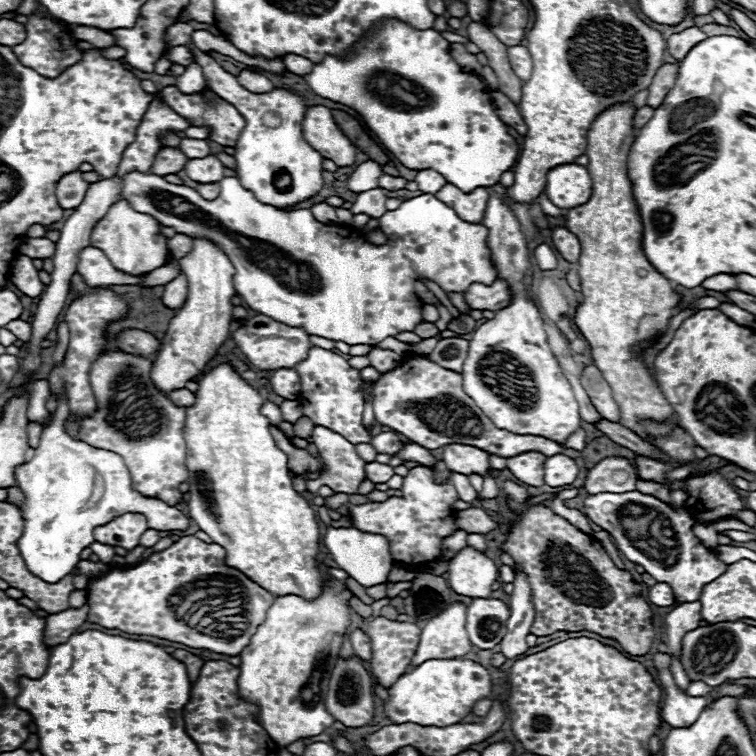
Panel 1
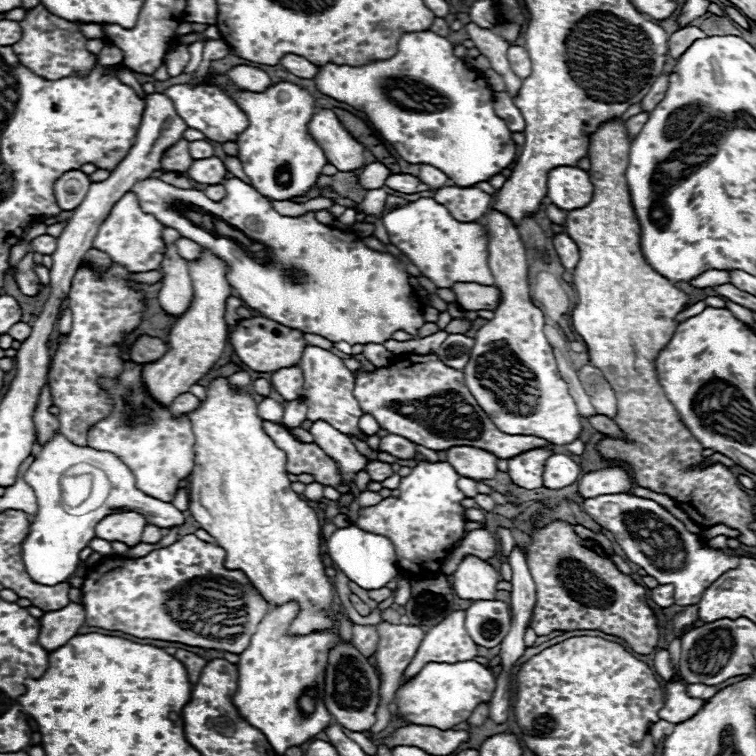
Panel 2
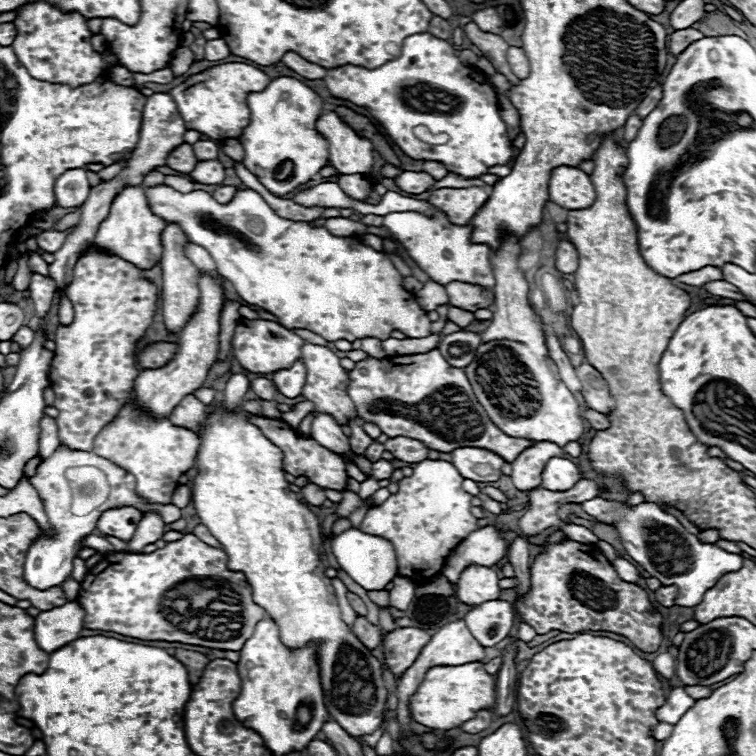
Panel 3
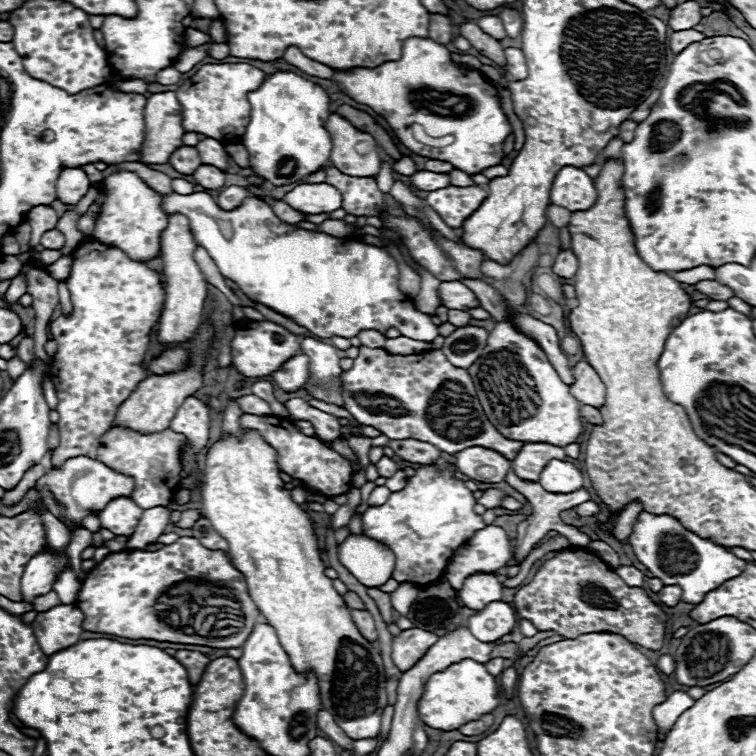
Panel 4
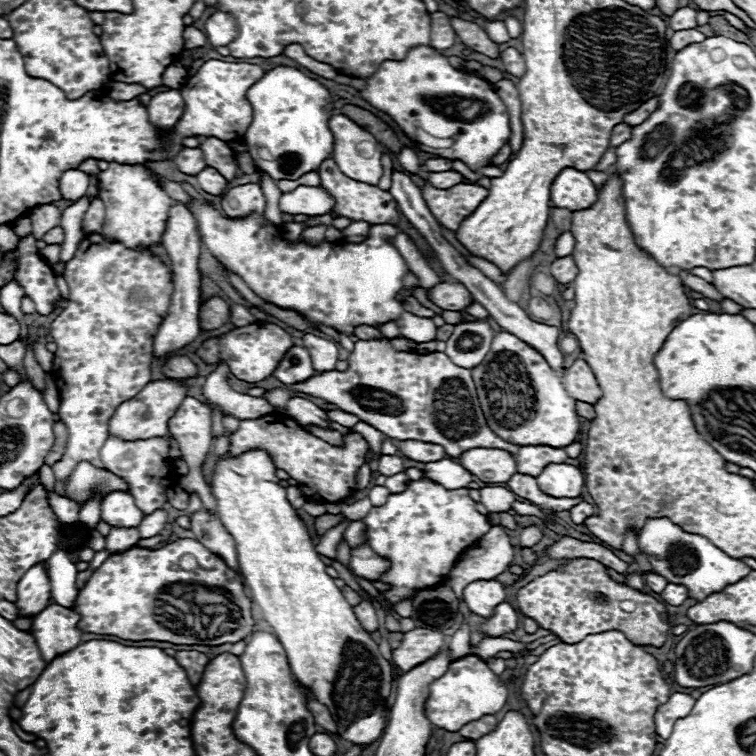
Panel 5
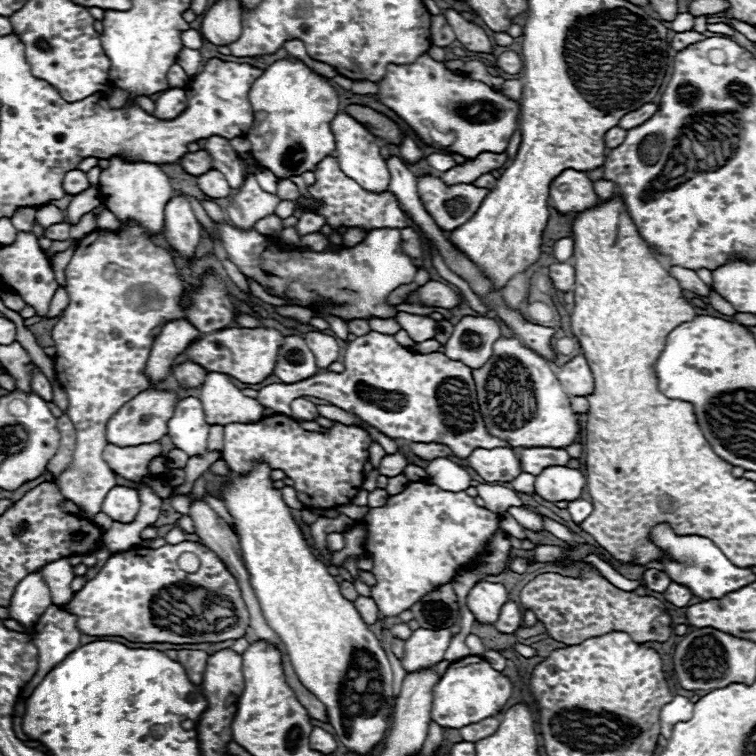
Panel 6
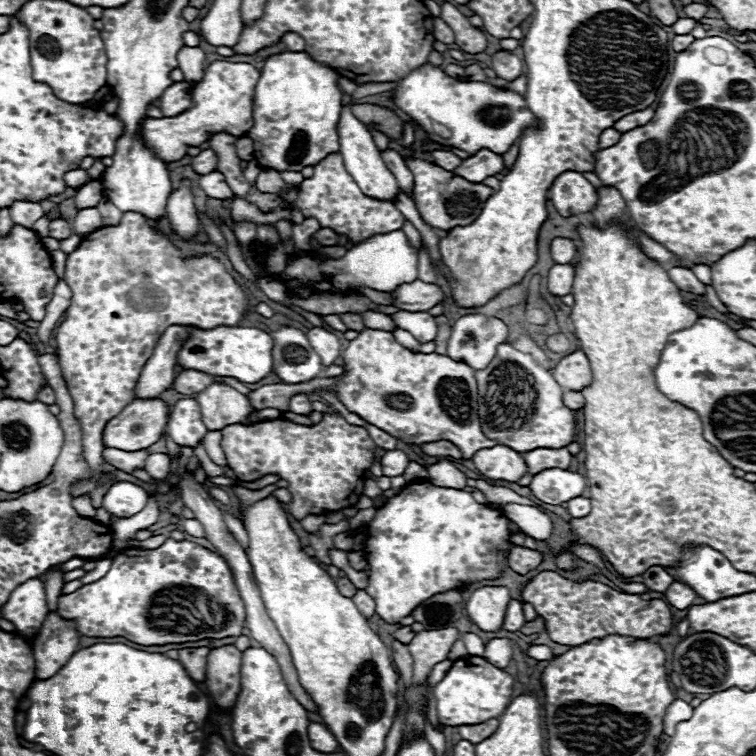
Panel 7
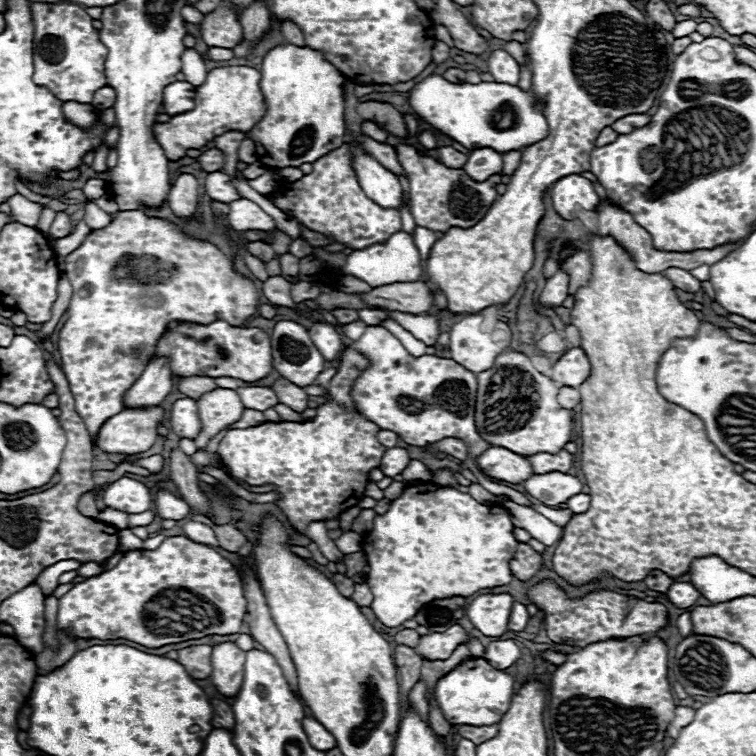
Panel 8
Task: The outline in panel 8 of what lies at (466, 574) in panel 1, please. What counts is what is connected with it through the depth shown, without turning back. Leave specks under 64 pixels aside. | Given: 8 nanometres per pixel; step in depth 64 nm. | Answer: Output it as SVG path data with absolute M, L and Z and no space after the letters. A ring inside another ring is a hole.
M480 594L468 606L466 616L484 636L498 638L508 632L512 604L510 594Z

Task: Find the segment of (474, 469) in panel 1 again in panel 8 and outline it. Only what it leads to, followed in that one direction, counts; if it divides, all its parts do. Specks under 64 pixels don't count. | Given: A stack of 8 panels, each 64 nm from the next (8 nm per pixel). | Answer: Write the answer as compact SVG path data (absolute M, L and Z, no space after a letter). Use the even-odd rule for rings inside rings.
M498 446L484 450L476 458L476 462L488 478L508 482L508 484L520 484L526 478L530 478L530 474L534 474L526 456L514 454L506 448L498 448Z

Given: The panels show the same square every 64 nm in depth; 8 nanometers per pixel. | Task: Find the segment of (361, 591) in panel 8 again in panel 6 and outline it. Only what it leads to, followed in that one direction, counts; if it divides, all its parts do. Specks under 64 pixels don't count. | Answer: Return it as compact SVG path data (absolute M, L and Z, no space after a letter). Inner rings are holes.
M358 596L354 600L354 606L356 606L356 610L360 612L360 616L362 616L362 620L366 624L374 624L376 622L376 618L378 618L378 606L376 606L376 602L372 598Z

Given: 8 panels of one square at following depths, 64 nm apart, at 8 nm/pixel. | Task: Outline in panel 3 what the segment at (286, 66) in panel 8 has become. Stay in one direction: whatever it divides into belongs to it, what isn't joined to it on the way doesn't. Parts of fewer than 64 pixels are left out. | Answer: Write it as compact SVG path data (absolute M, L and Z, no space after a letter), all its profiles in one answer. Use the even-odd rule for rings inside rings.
M278 76L270 80L262 92L252 92L246 100L250 124L238 138L246 152L244 166L256 174L272 194L298 190L328 164L328 142L316 130L324 100L310 86L290 76Z

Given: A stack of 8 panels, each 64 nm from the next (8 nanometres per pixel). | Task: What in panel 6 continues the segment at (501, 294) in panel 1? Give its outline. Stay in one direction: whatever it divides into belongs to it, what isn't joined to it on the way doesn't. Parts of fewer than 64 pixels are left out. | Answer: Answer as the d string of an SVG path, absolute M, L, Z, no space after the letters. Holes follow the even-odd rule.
M426 282L416 292L408 294L404 302L406 304L420 302L420 306L430 306L430 308L454 308L460 302L460 296L442 282Z

